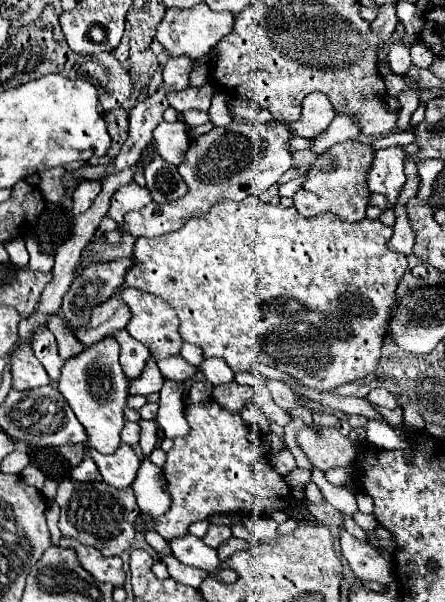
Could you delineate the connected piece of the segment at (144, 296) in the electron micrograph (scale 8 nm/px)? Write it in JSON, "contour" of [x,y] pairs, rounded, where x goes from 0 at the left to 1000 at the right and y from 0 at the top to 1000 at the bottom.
{"contour":[[[281,478],[276,498],[299,518],[299,528],[285,538],[285,551],[294,558],[303,558],[303,565],[321,568],[353,598],[375,595],[384,588],[402,588],[402,578],[407,578],[411,565],[407,565],[407,558],[398,551],[402,532],[393,525],[389,512],[380,512],[366,498],[353,498],[353,492],[335,492],[330,485],[308,485],[303,478]]]}

